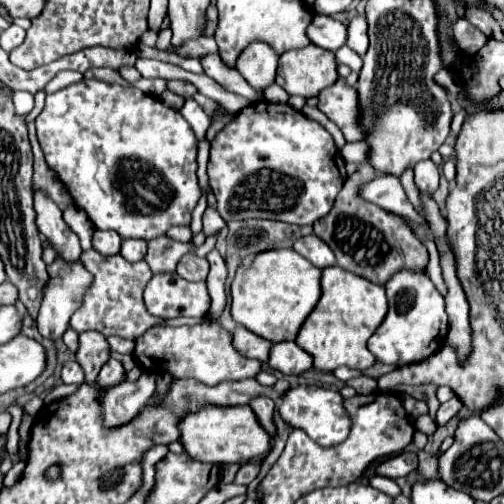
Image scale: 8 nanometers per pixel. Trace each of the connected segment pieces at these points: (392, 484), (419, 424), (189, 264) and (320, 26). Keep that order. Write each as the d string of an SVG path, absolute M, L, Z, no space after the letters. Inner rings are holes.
M374 475L374 477L370 477L370 485L372 485L374 489L378 489L378 491L390 495L390 497L394 497L394 495L400 493L400 487L396 485L396 481L392 481L392 479L388 479L388 477Z
M422 415L414 421L414 428L426 435L430 435L434 431L434 427L437 427L436 423L429 415Z
M188 253L184 259L180 259L176 273L188 281L204 281L208 275L208 261L194 253Z
M316 15L308 27L308 37L314 45L328 49L328 51L336 51L346 43L348 27L332 17Z

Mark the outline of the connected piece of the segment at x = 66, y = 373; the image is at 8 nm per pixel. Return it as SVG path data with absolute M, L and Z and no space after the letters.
M68 361L62 367L62 383L82 383L84 381L84 371L76 361Z

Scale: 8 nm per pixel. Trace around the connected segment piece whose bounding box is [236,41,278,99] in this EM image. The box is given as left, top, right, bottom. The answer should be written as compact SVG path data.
M256 41L238 57L236 69L264 99L264 89L274 83L276 65L278 65L278 55L272 51L272 47Z

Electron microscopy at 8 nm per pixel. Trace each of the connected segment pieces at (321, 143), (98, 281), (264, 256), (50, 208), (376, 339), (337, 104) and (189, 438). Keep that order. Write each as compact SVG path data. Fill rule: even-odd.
M258 101L242 109L232 123L228 123L212 141L208 175L210 187L218 201L218 211L224 221L248 219L276 219L294 225L312 225L316 219L324 217L344 185L342 169L338 169L338 149L332 135L316 121L308 119L304 113L296 111L290 105Z
M94 249L84 251L80 259L84 261L86 269L94 275L94 285L84 295L82 307L70 319L70 327L74 331L82 333L88 329L96 329L96 331L104 333L106 337L118 335L124 339L138 339L144 331L148 331L156 323L164 321L164 319L156 319L154 315L148 315L146 307L144 307L142 293L144 293L146 283L152 277L148 263L144 263L144 261L128 263L122 255L106 257Z
M294 249L264 251L256 255L248 267L244 261L232 281L234 321L272 343L296 339L288 335L298 335L302 323L306 321L310 311L316 307L322 295L320 275L322 275L322 269L312 265Z
M46 191L34 193L34 209L38 213L36 225L40 233L50 239L50 243L56 247L56 253L60 253L66 261L74 261L80 257L82 247L78 235L64 223L60 207L52 201L52 197Z
M400 271L392 275L392 279L386 283L386 295L390 309L382 325L368 339L368 349L376 355L380 363L394 367L418 363L434 355L442 347L442 339L440 339L442 321L444 321L444 337L448 335L446 329L448 315L446 315L444 297L438 293L430 277L424 271Z
M338 79L332 87L324 89L318 99L318 109L340 127L346 141L364 139L364 133L358 127L358 97L354 87L348 87L344 79Z
M248 405L238 407L204 407L198 413L188 413L180 423L180 443L192 459L204 463L250 463L262 461L272 451L270 433L258 423L254 411Z

